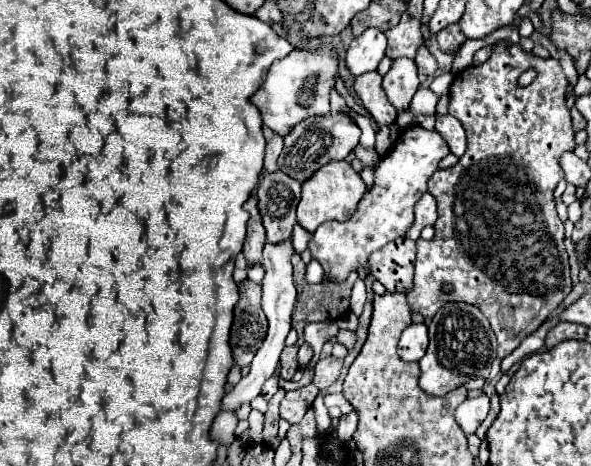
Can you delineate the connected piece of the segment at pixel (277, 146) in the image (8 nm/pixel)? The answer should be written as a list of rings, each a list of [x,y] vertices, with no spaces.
[[[265,131],[265,141],[267,141],[267,149],[265,149],[265,165],[263,165],[263,171],[265,173],[273,173],[277,171],[277,157],[283,149],[283,139],[277,135],[277,133],[271,133],[271,131]]]

